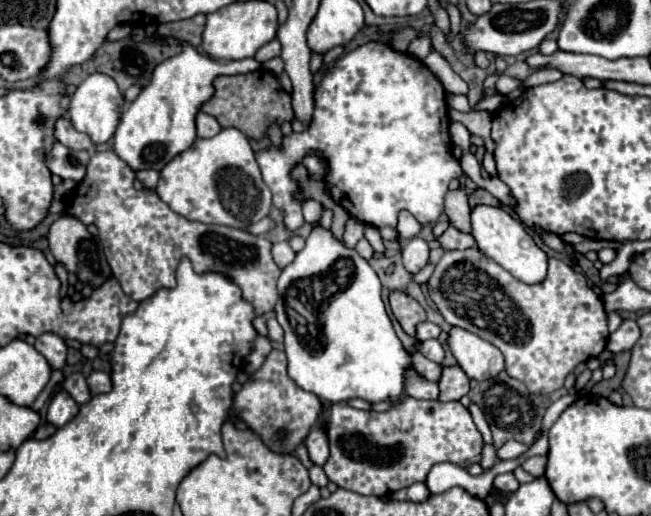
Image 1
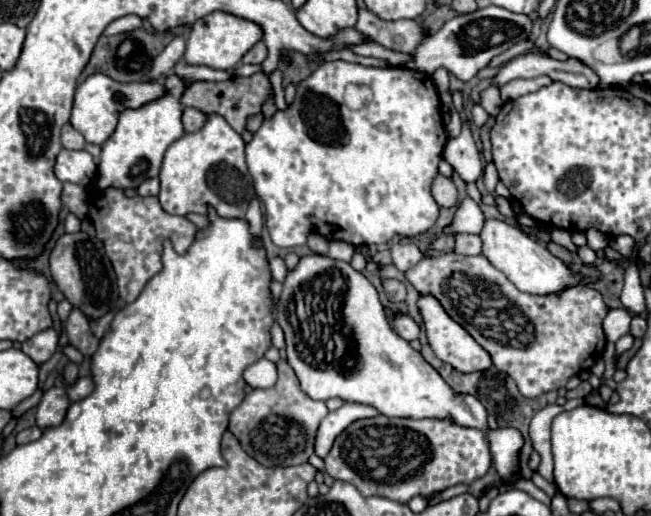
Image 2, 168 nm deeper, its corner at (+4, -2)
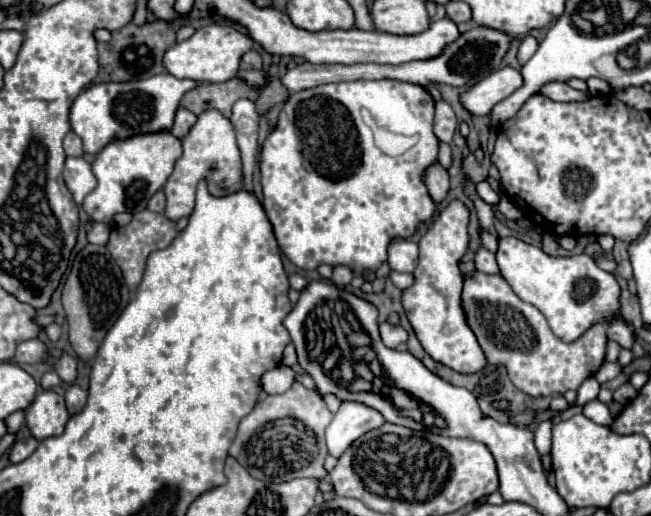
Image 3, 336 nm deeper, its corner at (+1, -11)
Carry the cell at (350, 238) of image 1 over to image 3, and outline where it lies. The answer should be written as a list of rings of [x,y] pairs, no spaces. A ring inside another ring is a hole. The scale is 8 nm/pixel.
[[[335,267],[335,269],[333,269],[333,277],[331,277],[331,281],[333,281],[335,285],[345,287],[345,285],[351,283],[351,279],[353,279],[353,273],[351,273],[349,267]]]

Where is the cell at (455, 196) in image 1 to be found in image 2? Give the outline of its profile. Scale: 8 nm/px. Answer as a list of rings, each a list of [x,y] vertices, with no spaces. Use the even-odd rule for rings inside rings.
[[[442,174],[436,176],[434,184],[432,184],[432,196],[436,200],[438,206],[446,208],[446,206],[454,206],[458,200],[458,190],[454,186],[454,182]]]

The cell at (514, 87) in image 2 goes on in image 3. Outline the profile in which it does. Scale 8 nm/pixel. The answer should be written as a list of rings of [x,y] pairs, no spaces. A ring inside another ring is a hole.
[[[547,83],[541,93],[553,101],[587,101],[591,95],[585,91],[577,91],[567,83]]]

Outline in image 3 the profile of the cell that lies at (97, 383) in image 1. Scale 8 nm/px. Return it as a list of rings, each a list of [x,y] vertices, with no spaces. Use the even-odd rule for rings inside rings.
[[[71,385],[67,391],[65,391],[65,401],[67,401],[67,411],[69,415],[75,415],[79,413],[85,403],[87,403],[87,391],[83,391],[81,387],[77,385]]]

